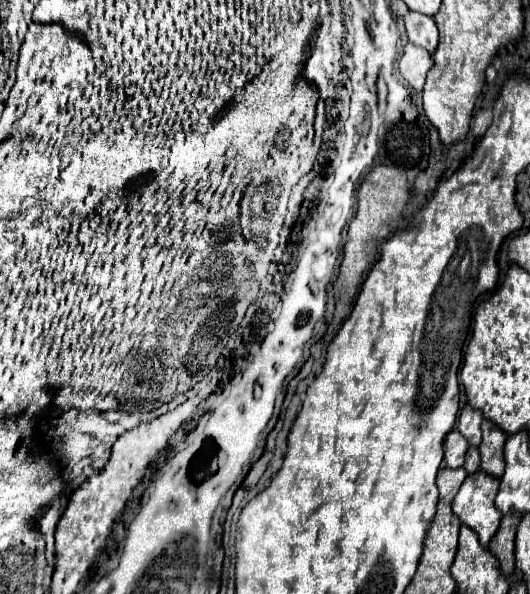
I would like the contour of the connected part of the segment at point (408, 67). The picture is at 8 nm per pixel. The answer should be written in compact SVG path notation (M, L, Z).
M407 45L405 55L399 61L399 71L415 91L421 91L423 83L425 83L425 75L431 69L431 65L433 65L433 59L431 59L429 51Z

